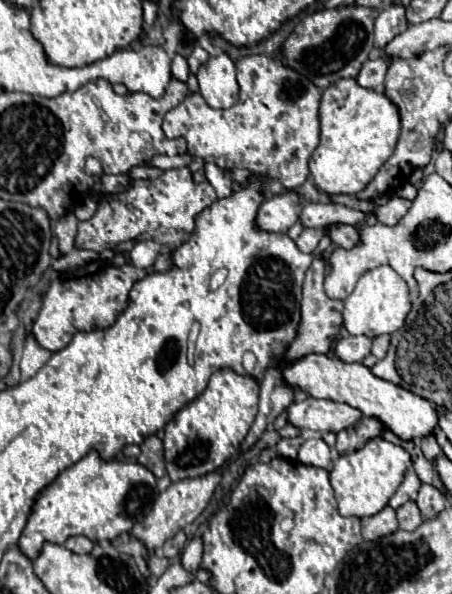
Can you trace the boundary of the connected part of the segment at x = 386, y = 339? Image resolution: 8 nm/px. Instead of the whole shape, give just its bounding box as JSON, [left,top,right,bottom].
[372,334,390,360]

